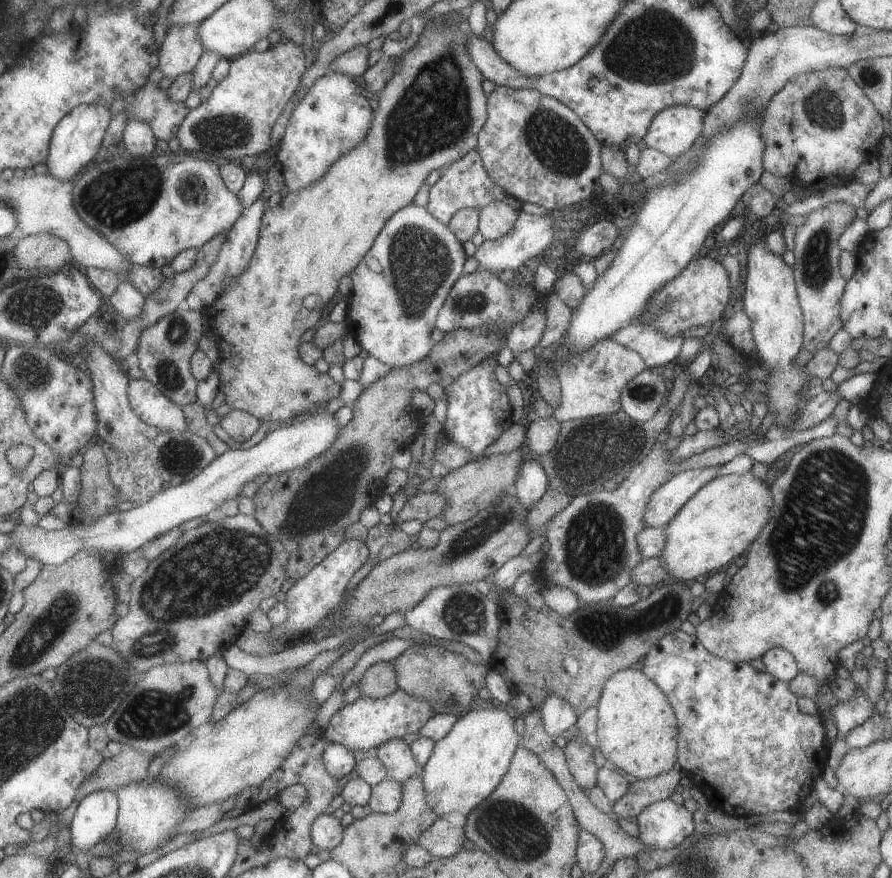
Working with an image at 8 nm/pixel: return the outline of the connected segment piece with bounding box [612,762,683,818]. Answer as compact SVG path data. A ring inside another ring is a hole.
M677 762L668 772L651 779L635 780L628 784L627 792L612 804L615 818L636 818L637 814L651 804L669 799L673 791L680 790L679 780L682 776Z

